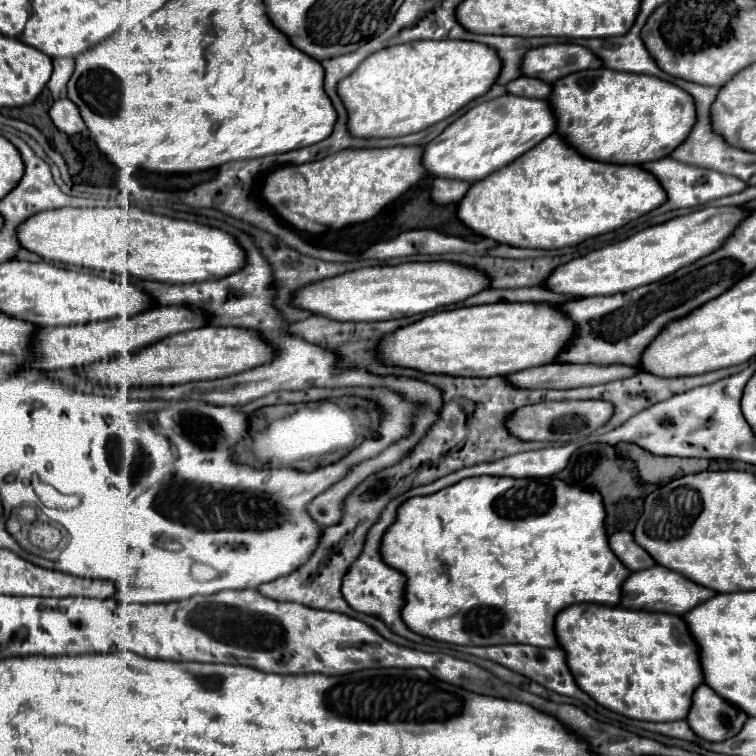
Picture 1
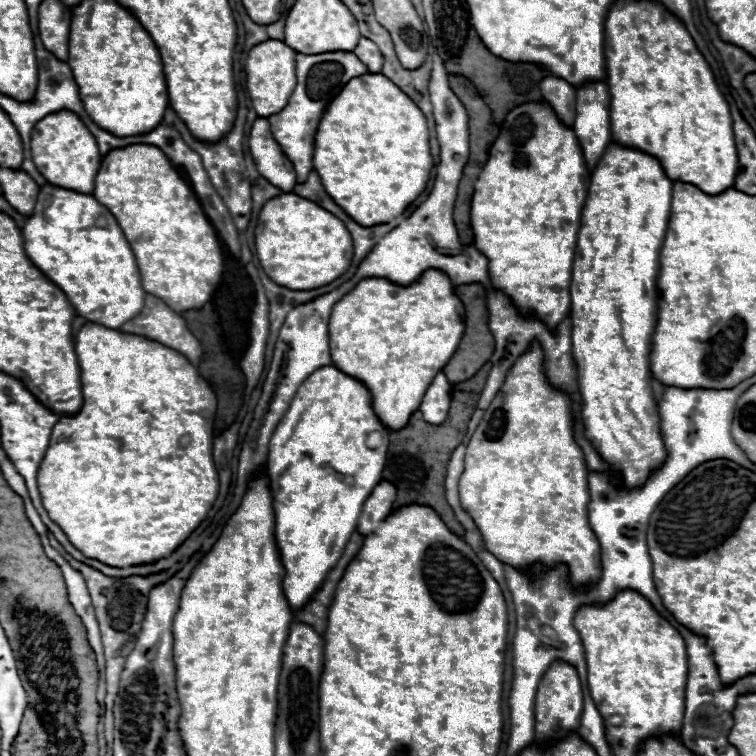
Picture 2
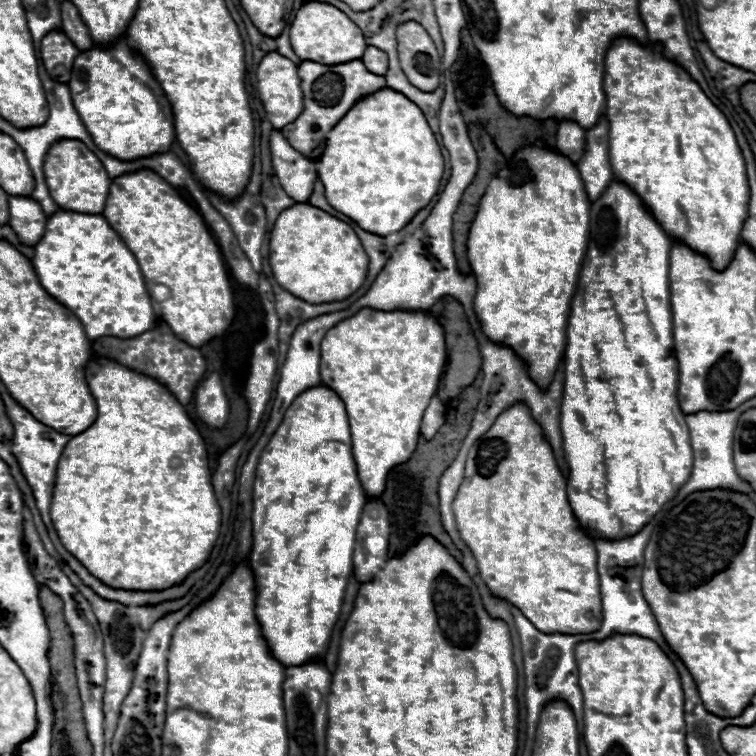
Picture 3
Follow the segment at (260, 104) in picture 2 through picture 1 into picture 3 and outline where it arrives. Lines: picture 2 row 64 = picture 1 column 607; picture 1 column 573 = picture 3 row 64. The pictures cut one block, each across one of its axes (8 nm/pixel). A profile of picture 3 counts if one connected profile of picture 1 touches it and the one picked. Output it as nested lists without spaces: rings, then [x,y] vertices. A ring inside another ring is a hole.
[[[270,52],[262,58],[258,72],[256,72],[256,78],[258,78],[258,96],[264,104],[264,110],[270,118],[272,126],[276,130],[282,130],[286,124],[292,124],[296,120],[296,116],[300,116],[300,112],[304,110],[304,94],[300,88],[298,66],[292,60],[284,58],[282,54]]]

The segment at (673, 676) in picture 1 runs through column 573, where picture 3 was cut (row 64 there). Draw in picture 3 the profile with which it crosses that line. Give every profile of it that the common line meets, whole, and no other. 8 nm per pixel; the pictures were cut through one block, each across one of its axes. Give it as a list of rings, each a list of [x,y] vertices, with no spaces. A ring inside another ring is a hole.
[[[630,38],[612,42],[606,52],[606,118],[610,122],[610,160],[616,180],[628,184],[672,240],[684,242],[710,260],[714,270],[726,268],[740,244],[748,216],[748,178],[744,158],[726,116],[708,100],[688,72],[660,56],[660,48],[640,46]]]

